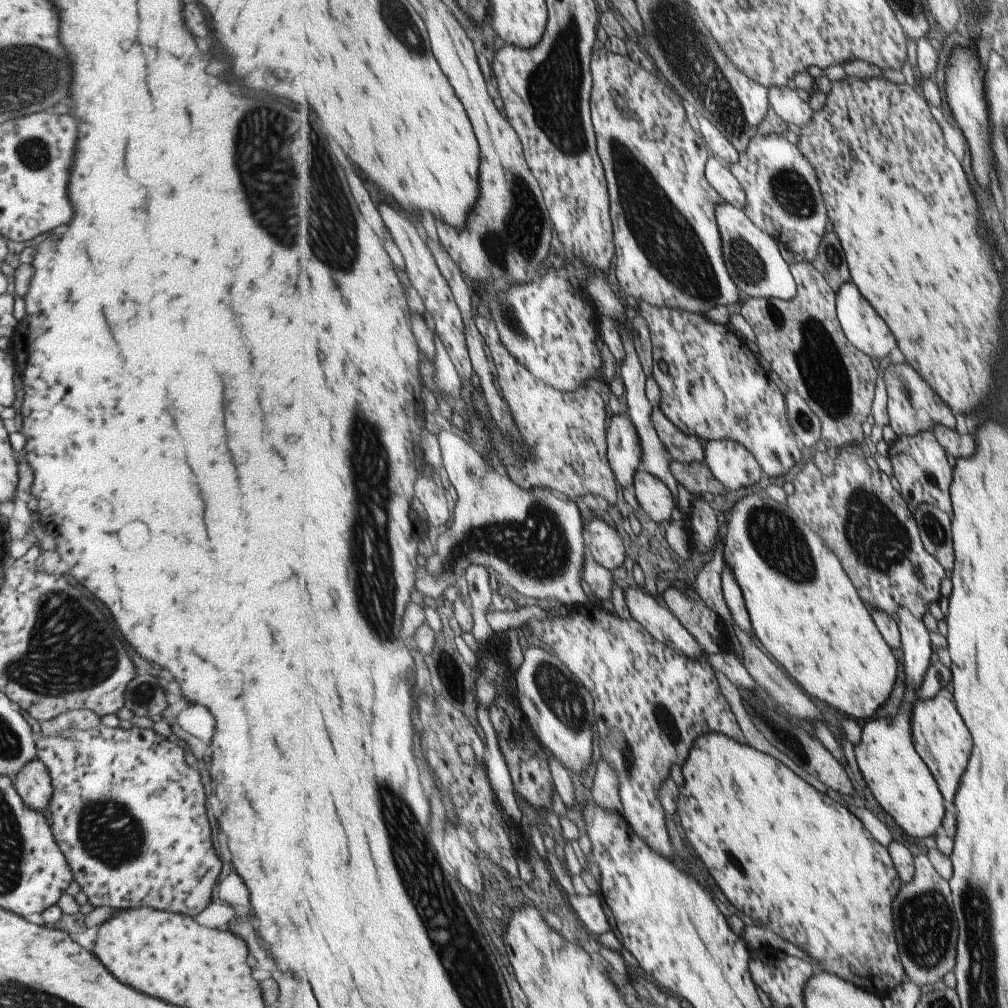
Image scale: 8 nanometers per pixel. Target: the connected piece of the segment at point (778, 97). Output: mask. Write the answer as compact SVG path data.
M770 86L768 89L770 106L785 122L802 127L812 121L814 110L809 102L805 102L793 88Z

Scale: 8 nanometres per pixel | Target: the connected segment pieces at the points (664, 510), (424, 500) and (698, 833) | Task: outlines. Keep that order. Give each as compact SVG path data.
M639 469L634 476L634 492L644 512L656 523L667 523L677 516L676 496L667 483L649 470Z
M420 476L415 490L416 498L422 504L431 526L446 528L451 520L451 512L449 512L449 500L445 488L439 486L430 476Z
M707 733L699 737L691 749L690 757L681 769L684 783L679 786L679 802L677 802L681 824L685 828L689 842L695 848L695 854L699 854L699 858L705 862L711 876L717 880L719 888L727 894L727 898L731 900L733 906L737 906L735 904L735 886L737 886L737 882L739 884L743 882L743 890L747 894L751 894L751 898L755 894L761 898L761 902L765 902L761 906L763 910L757 912L757 922L763 926L771 926L771 928L773 928L773 922L779 922L781 928L777 928L779 930L777 934L781 934L783 939L806 952L812 960L817 961L830 973L835 973L850 983L880 996L885 996L885 992L892 991L908 981L900 958L901 951L898 947L895 924L893 924L893 900L898 897L903 882L894 865L889 847L879 844L855 814L851 814L845 806L837 804L831 796L809 786L803 778L799 778L791 768L787 768L777 758L763 754L763 752L755 750L755 747L739 742L723 733Z

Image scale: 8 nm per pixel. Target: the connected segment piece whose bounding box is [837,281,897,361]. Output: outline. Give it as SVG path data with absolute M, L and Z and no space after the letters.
M854 281L845 283L837 292L837 295L838 317L851 344L868 354L875 361L887 358L897 348L897 340L895 340L891 328L887 326L887 321L882 316L879 316L874 306L867 302Z

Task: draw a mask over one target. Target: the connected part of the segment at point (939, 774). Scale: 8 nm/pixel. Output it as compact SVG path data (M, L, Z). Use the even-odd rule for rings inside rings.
M943 689L933 699L920 700L913 706L911 717L915 748L922 755L931 772L938 779L943 796L949 802L954 802L959 790L959 782L963 770L967 766L967 758L971 752L971 736L963 724L963 718L957 710L955 696L947 689Z

